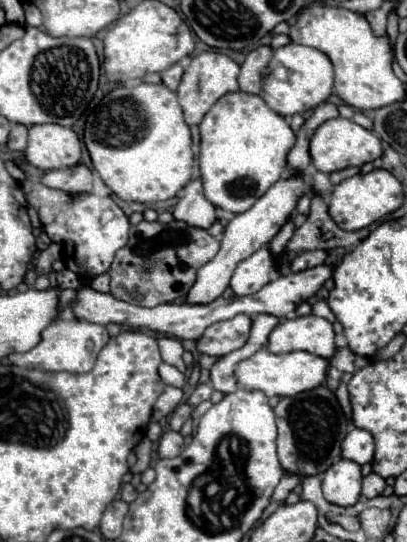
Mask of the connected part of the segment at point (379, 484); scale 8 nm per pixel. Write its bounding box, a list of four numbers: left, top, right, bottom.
[363,472,385,498]

